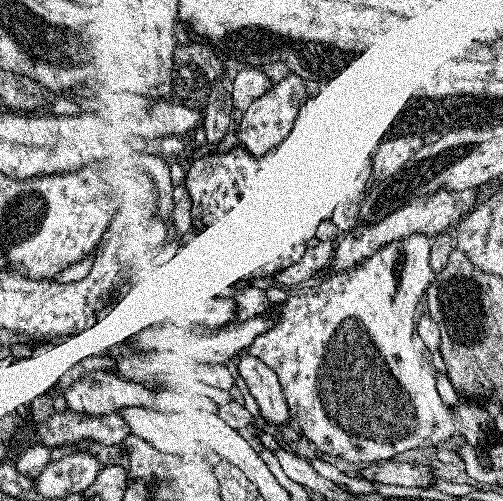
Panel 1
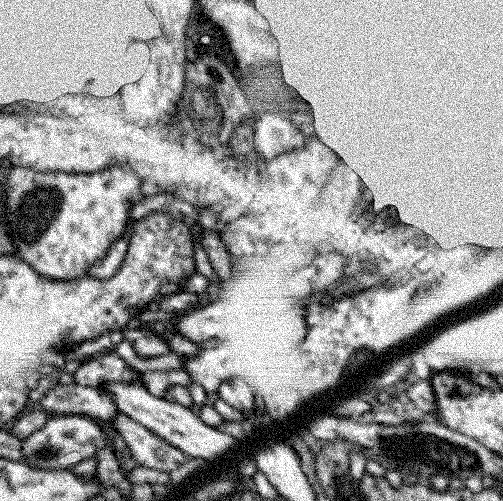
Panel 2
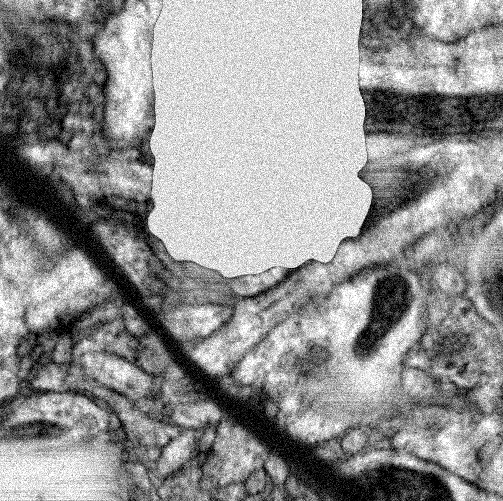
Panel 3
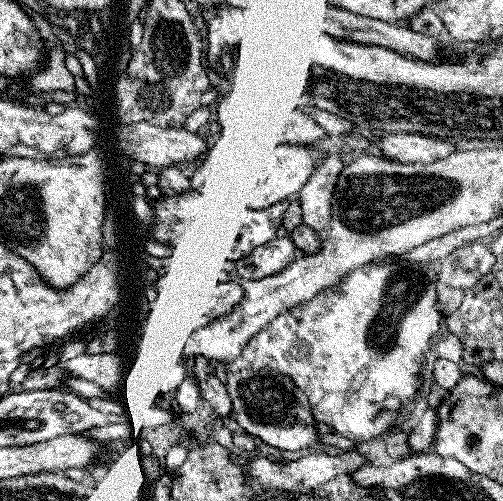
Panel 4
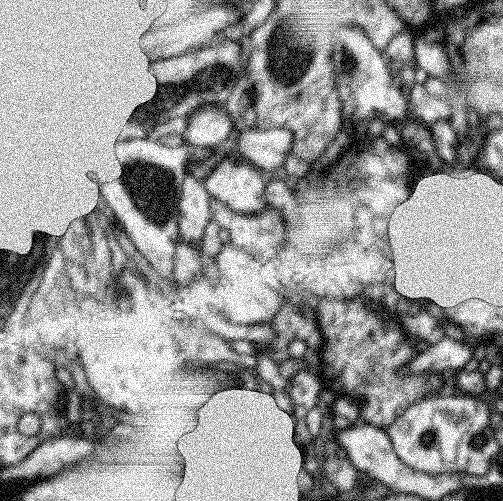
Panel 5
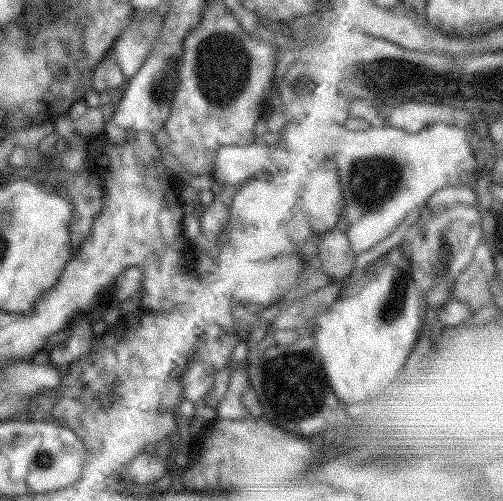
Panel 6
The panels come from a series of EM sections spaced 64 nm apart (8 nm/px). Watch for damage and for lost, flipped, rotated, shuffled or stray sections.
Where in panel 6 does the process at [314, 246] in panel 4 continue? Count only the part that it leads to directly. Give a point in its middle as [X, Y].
[338, 259]

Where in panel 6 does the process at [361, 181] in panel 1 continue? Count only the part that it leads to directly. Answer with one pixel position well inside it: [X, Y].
[322, 202]

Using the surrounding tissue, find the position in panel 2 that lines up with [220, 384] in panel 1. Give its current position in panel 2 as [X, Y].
[235, 398]

